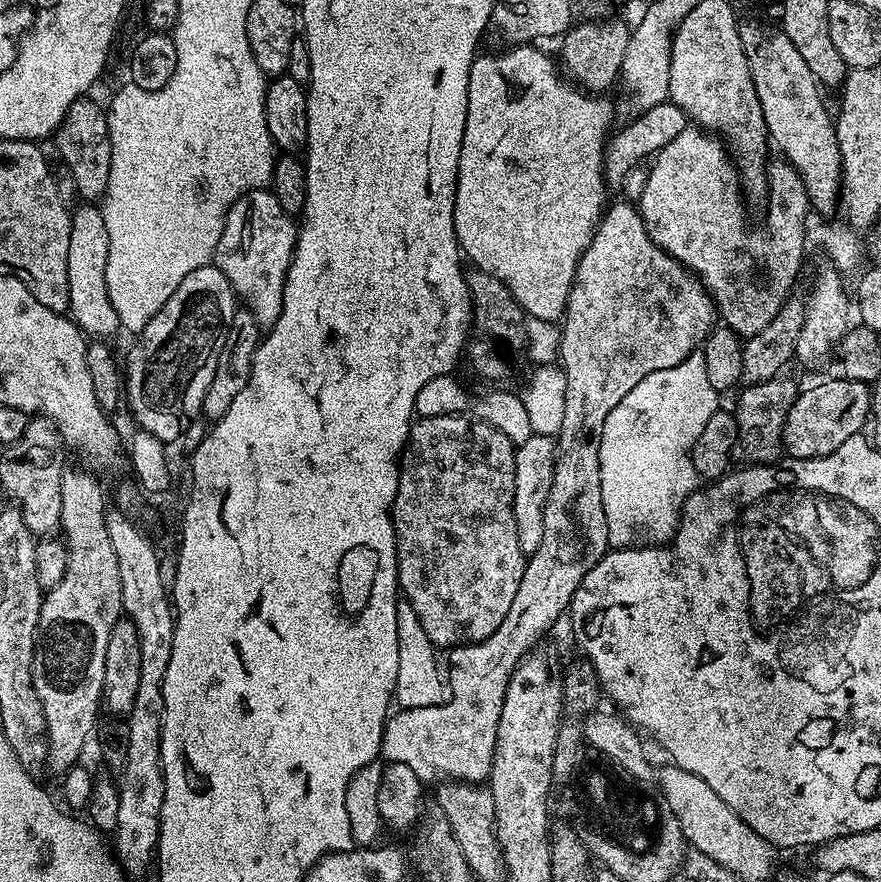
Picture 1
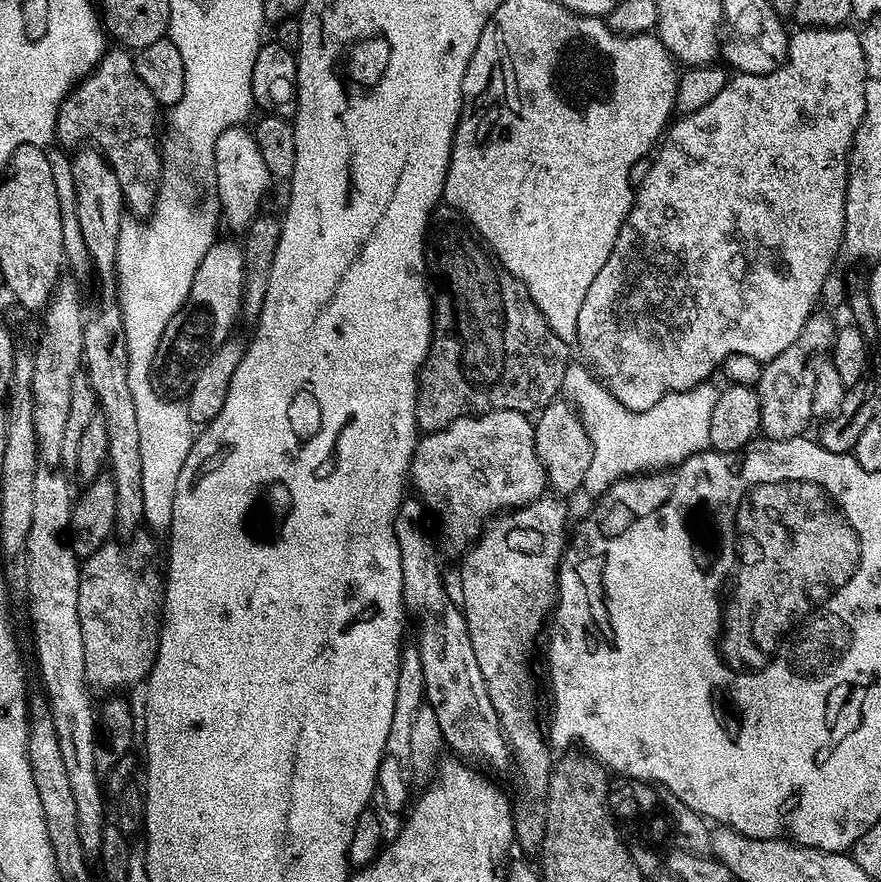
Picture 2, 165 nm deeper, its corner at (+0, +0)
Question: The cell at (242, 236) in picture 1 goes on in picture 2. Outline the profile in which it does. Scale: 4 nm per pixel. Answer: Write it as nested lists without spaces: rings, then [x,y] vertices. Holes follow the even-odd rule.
[[[247,127],[227,128],[218,138],[214,146],[214,184],[216,180],[215,199],[219,211],[228,219],[232,228],[247,229],[255,216],[261,215],[264,199],[268,196],[268,187],[274,184],[274,177],[266,170],[266,162],[262,159],[262,150],[258,150],[258,142]]]

